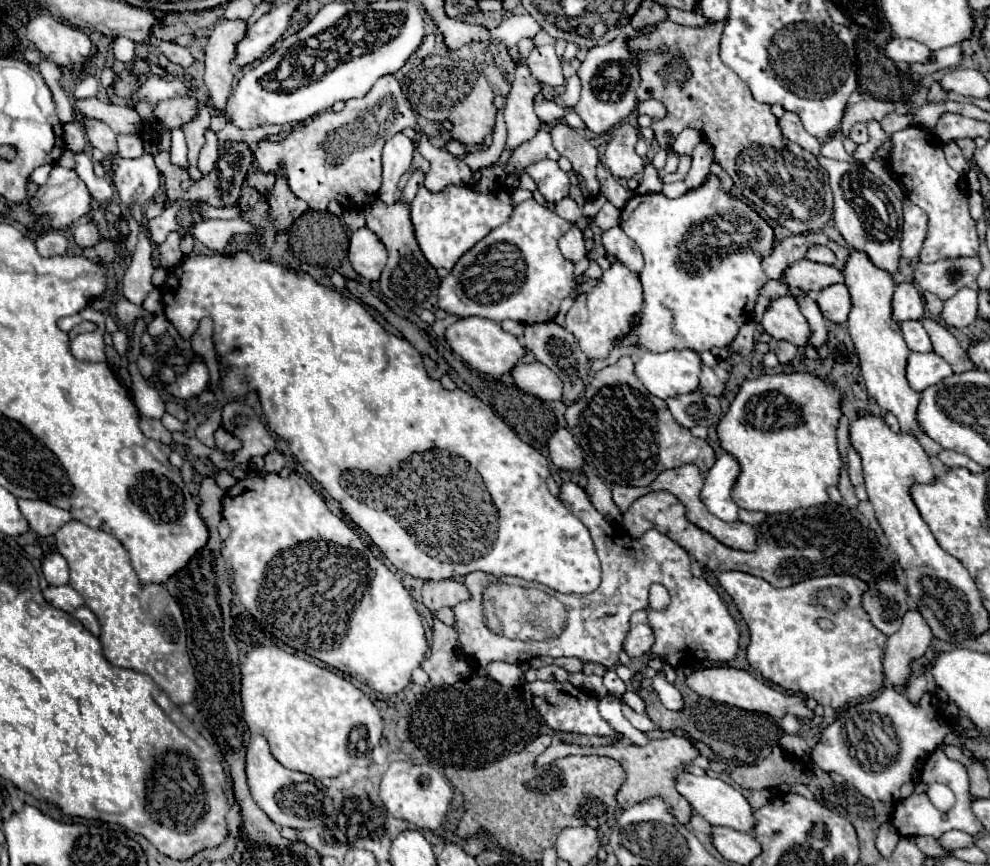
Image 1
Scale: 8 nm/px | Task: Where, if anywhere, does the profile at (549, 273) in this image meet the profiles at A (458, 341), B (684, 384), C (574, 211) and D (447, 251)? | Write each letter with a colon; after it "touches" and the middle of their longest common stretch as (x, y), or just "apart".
A: touches (482, 317)
B: apart
C: touches (561, 217)
D: touches (482, 238)

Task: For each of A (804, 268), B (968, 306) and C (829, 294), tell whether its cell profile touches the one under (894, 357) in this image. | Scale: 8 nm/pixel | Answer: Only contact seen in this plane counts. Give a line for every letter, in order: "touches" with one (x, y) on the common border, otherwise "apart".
A: touches (842, 275)
B: apart
C: touches (850, 299)

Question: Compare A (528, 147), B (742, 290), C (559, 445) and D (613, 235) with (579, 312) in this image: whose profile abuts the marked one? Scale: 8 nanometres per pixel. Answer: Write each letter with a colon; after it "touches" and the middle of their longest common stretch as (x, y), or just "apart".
A: apart
B: touches (643, 304)
C: apart
D: touches (623, 265)

